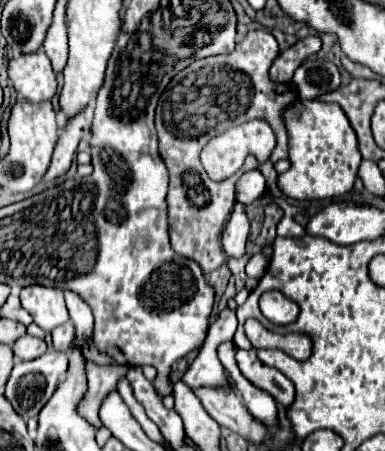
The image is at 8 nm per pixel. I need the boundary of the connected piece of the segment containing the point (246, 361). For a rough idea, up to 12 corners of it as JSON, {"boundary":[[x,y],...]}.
{"boundary":[[237,350],[241,374],[283,406],[295,398],[293,382],[265,366],[255,350]]}

